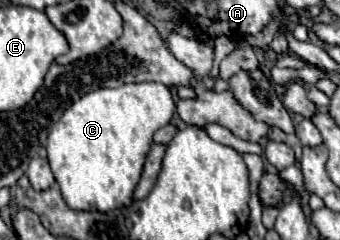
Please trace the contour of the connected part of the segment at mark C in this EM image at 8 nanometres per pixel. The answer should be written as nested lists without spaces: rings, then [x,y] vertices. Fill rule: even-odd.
[[[154,82],[124,84],[120,88],[98,88],[94,92],[84,94],[78,102],[74,102],[52,126],[46,142],[48,162],[66,204],[72,210],[96,210],[96,212],[112,212],[114,208],[130,206],[132,192],[138,184],[144,166],[144,158],[150,146],[154,144],[152,136],[156,130],[170,124],[174,112],[176,106],[170,90],[164,84]]]

